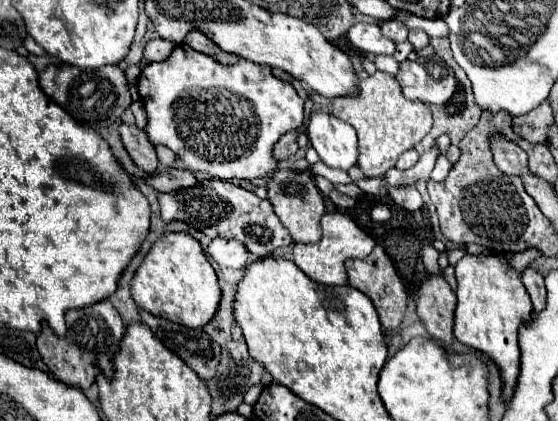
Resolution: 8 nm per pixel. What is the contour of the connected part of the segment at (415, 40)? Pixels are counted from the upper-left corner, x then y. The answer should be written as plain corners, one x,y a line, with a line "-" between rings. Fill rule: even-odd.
409,30
409,42
415,46
415,50
421,50
429,44
429,36
423,30

